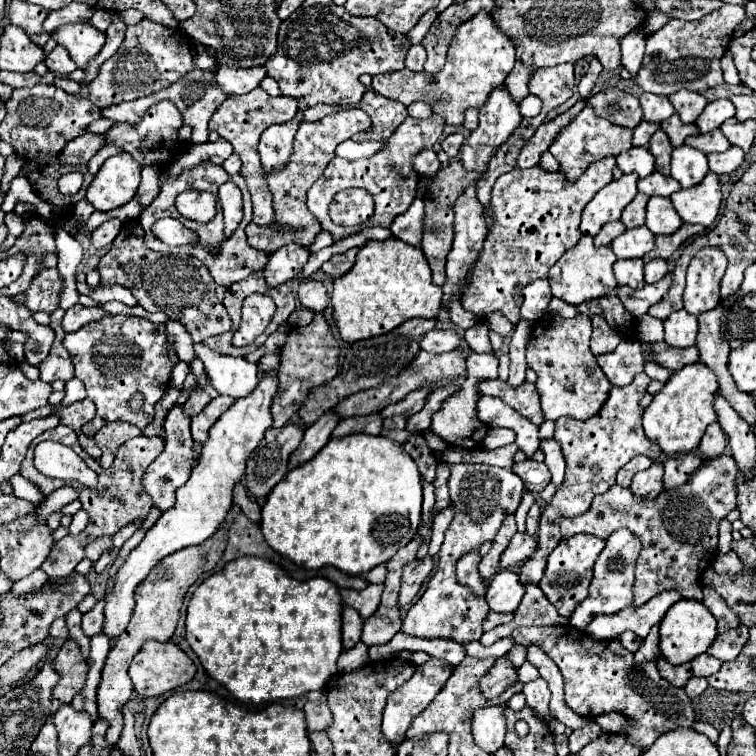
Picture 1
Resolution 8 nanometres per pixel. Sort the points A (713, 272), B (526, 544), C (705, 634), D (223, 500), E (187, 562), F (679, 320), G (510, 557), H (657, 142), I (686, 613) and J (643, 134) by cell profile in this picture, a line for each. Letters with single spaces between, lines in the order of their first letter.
A
B G
C I
D
E
F
H
J

